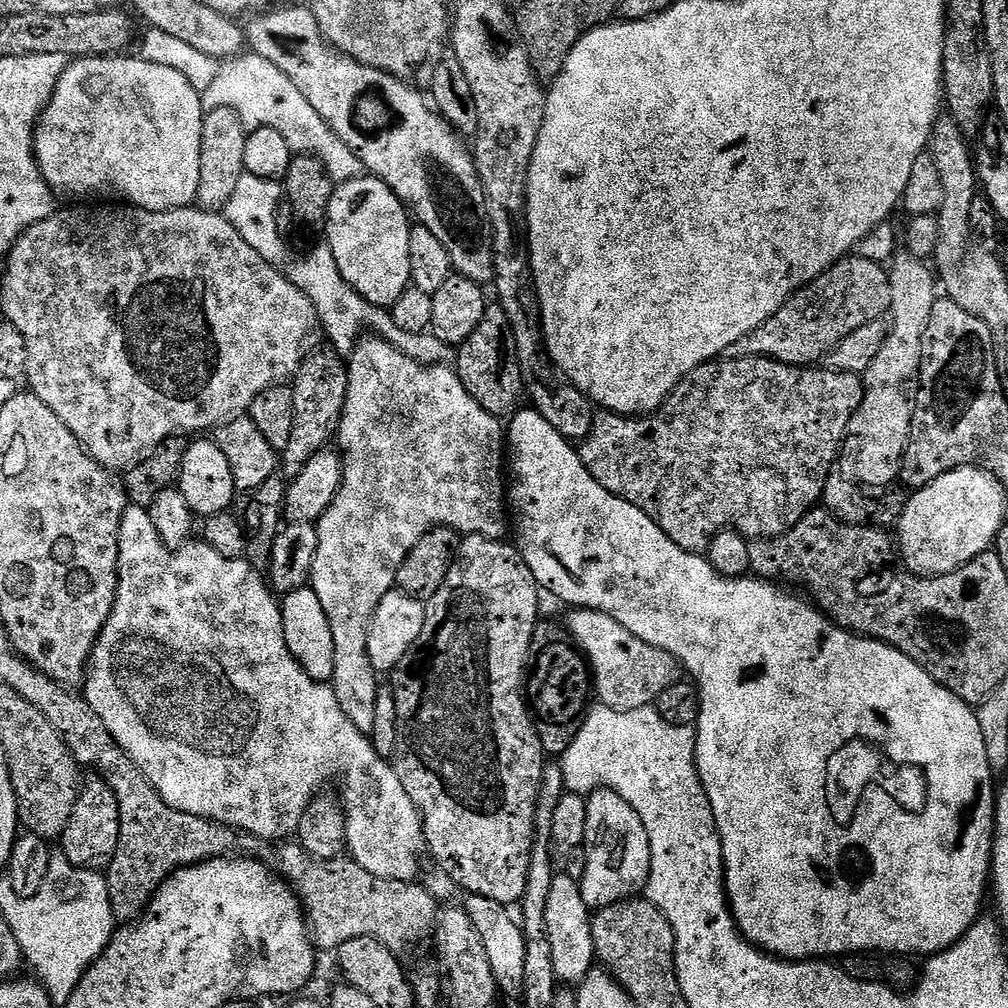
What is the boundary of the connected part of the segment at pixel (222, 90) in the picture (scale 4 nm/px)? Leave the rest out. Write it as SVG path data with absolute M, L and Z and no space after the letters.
M251 52L237 55L229 59L227 64L228 69L216 77L212 84L212 96L216 99L213 101L221 107L234 110L238 114L244 129L248 132L262 128L278 130L282 138L286 139L287 145L290 146L295 155L314 155L324 163L329 173L334 174L338 170L336 178L339 183L344 183L347 180L363 179L365 177L366 171L362 162L350 152L349 148L344 145L338 136L333 134L324 119L320 118L305 96L303 96L280 68L272 64L270 60Z

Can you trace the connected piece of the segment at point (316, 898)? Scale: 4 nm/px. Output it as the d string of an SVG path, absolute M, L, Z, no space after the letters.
M355 860L351 864L328 864L328 868L324 868L324 876L308 876L304 895L299 899L304 912L312 908L312 924L316 924L316 936L320 936L320 950L339 949L340 945L359 936L372 936L374 939L388 936L392 944L400 944L400 932L404 932L404 936L416 936L416 932L420 932L423 941L427 941L433 935L438 911L438 901L419 883L380 880L367 873Z

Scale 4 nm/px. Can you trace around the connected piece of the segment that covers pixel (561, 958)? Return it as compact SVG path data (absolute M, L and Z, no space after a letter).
M553 875L550 886L550 898L546 902L546 918L548 919L548 937L552 947L552 965L556 971L557 981L573 986L579 985L588 977L594 967L595 942L591 936L593 913L589 910L589 901L581 896L578 885L562 880L559 875Z

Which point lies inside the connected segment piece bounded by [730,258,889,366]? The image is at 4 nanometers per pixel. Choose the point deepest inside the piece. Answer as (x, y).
(820, 316)

